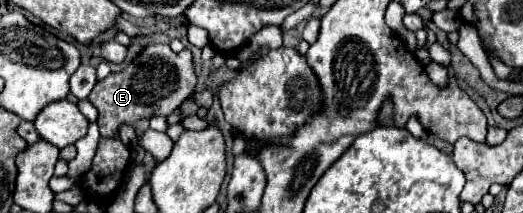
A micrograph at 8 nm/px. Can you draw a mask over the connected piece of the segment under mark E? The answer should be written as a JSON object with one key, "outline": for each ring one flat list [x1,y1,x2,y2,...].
{"outline":[[154,43,144,47,122,71,108,75,104,81,98,81,88,101,96,105,100,117,98,127,102,137,118,137,120,125,134,125,140,119,152,119,154,115,168,117,174,113,196,87,196,69,194,55,190,49,174,53,170,45]]}

